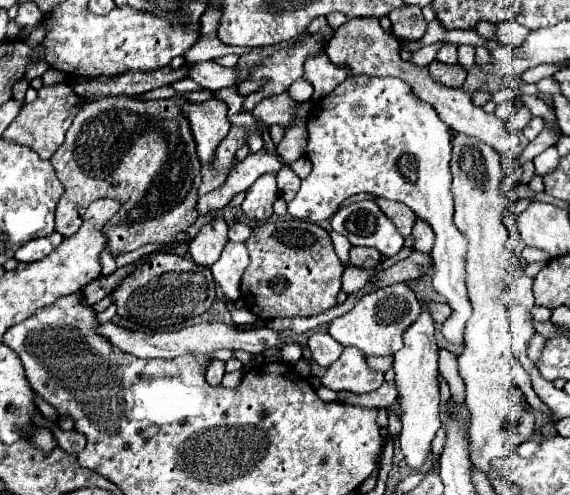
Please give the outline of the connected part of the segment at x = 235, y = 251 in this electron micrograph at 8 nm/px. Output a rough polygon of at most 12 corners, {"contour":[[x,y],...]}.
{"contour":[[228,241],[210,267],[228,299],[240,297],[248,267],[244,243]]}

